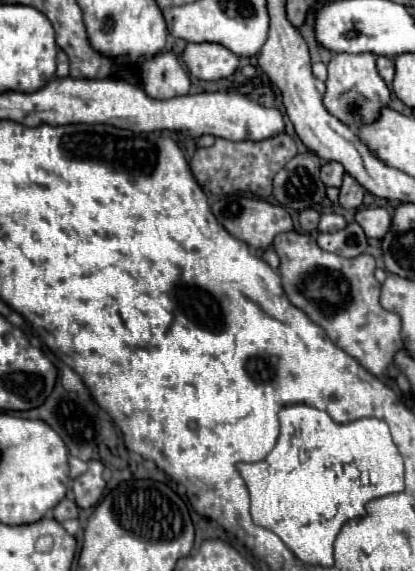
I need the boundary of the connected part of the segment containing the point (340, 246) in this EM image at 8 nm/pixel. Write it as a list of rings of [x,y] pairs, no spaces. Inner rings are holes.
[[[350,221],[340,231],[318,233],[318,245],[324,251],[336,253],[340,257],[358,257],[358,255],[366,253],[368,239],[364,235],[364,229],[356,221]]]

